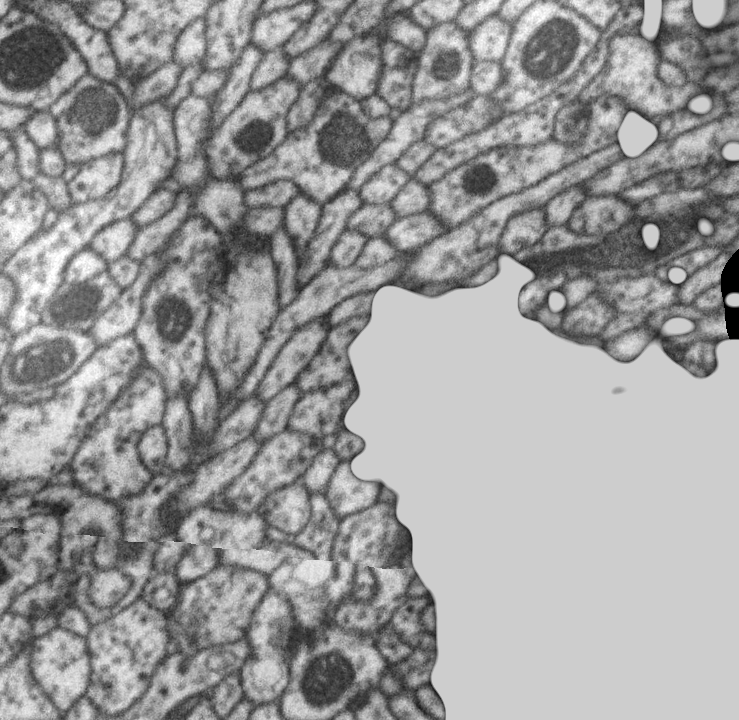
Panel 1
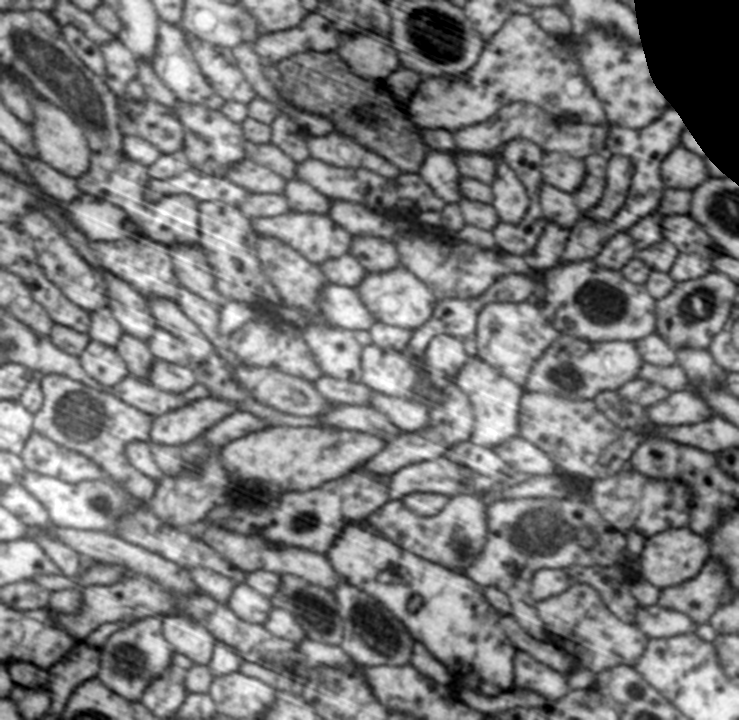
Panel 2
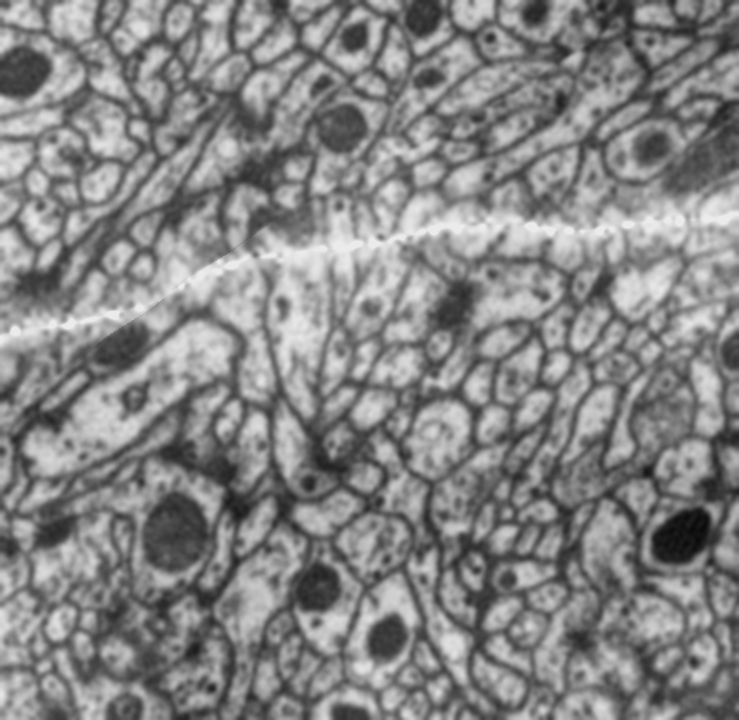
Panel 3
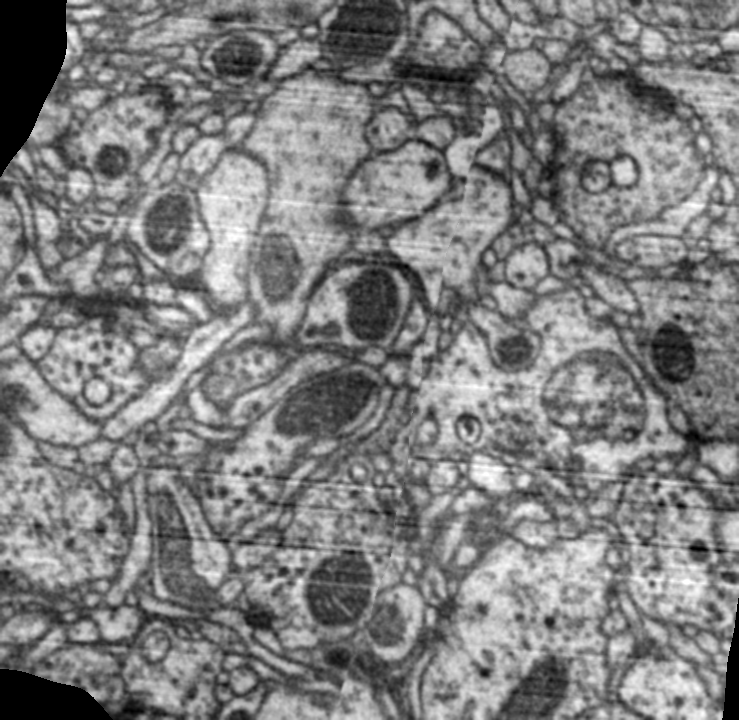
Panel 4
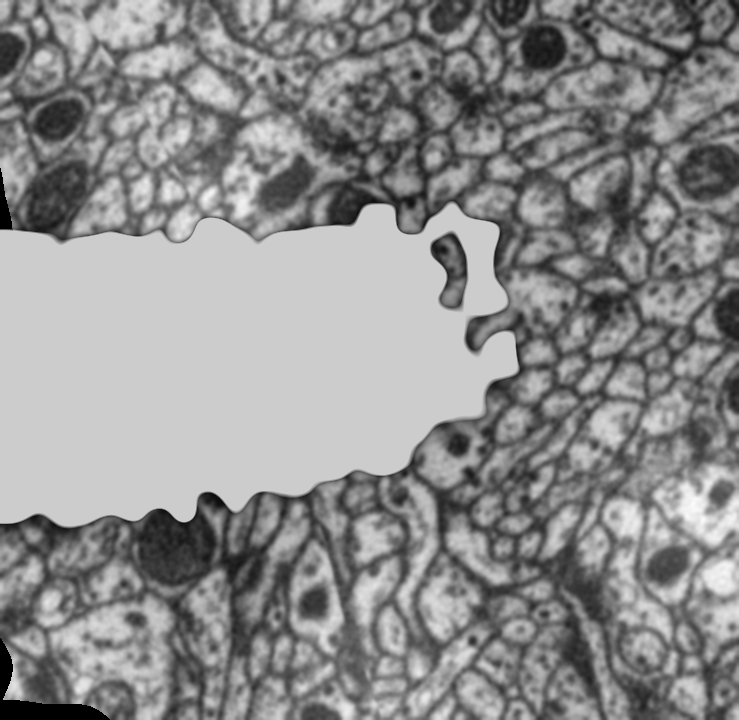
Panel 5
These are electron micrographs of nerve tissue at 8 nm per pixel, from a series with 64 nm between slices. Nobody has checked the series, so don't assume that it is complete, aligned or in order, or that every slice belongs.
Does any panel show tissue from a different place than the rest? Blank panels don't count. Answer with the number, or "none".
4

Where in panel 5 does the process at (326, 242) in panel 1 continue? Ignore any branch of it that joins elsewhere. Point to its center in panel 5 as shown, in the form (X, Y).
(437, 151)

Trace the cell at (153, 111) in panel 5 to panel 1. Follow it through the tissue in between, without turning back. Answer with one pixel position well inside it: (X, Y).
(43, 129)

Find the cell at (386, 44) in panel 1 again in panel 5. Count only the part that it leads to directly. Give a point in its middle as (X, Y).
(487, 47)

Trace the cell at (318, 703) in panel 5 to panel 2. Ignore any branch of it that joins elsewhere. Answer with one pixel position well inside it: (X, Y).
(694, 312)

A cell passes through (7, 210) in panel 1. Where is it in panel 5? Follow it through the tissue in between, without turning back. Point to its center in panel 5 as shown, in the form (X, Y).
(142, 192)

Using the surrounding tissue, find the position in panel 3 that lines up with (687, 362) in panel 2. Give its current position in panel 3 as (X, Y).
(310, 712)

